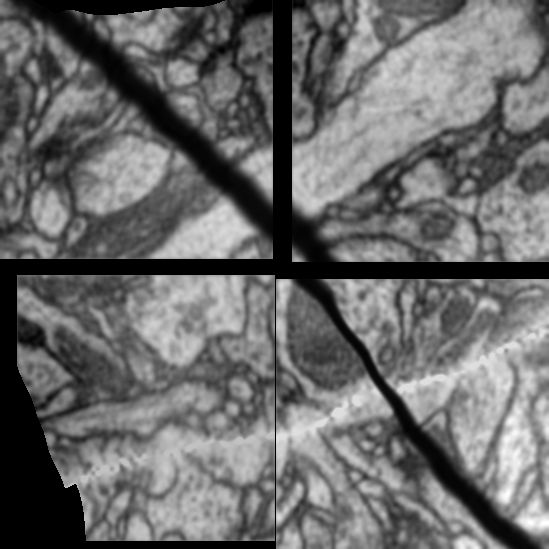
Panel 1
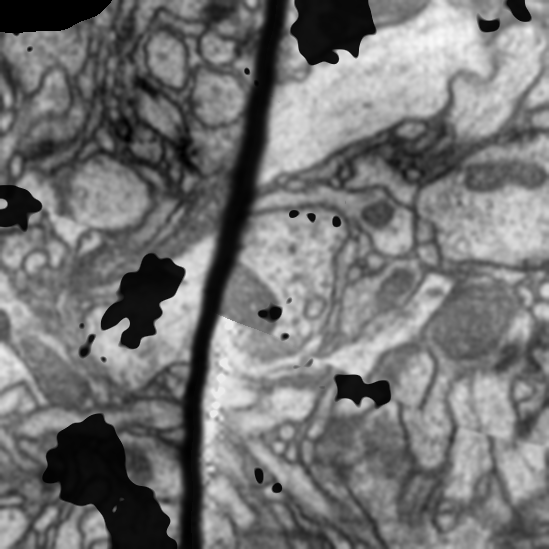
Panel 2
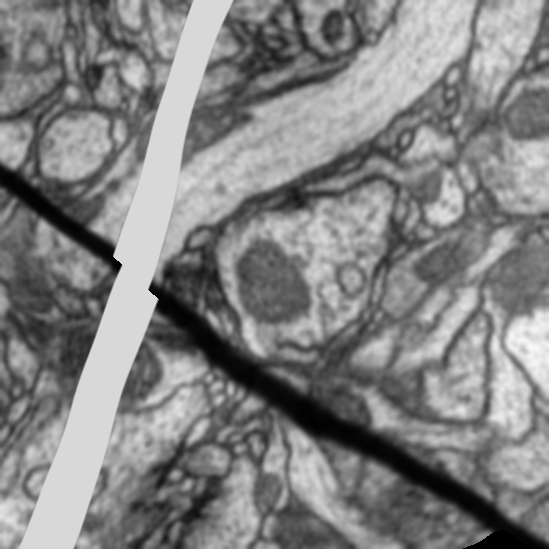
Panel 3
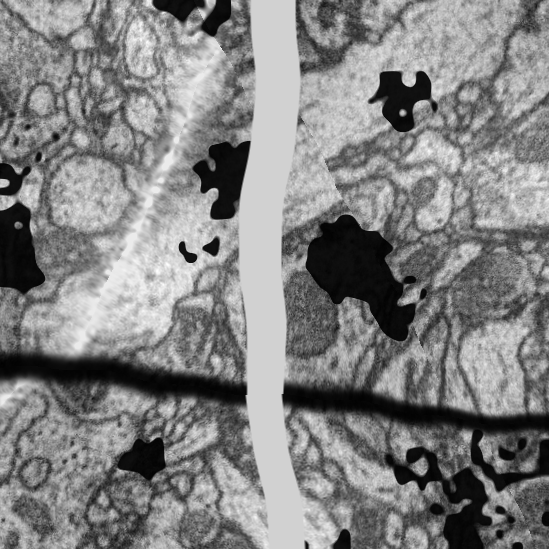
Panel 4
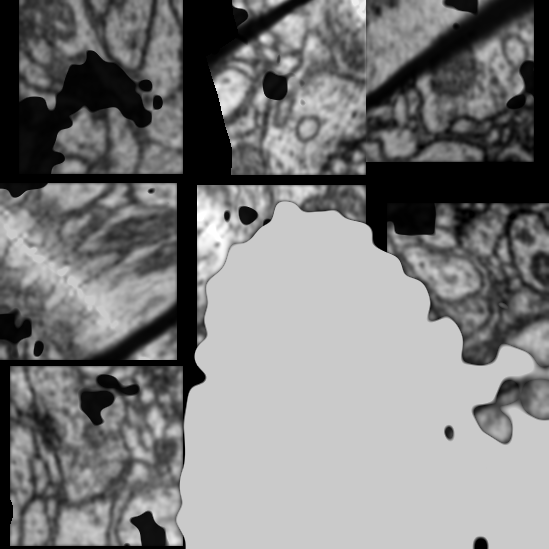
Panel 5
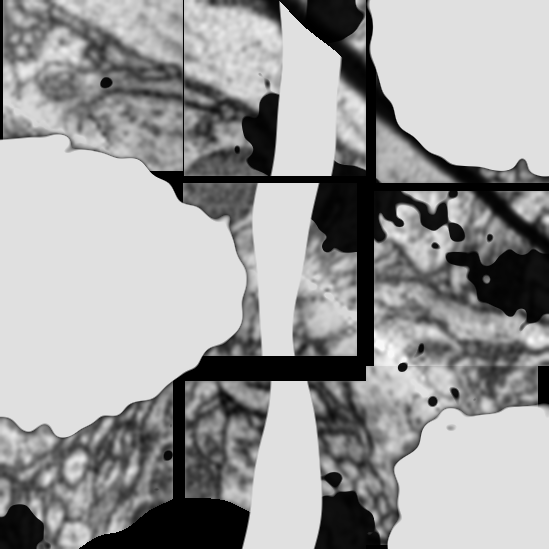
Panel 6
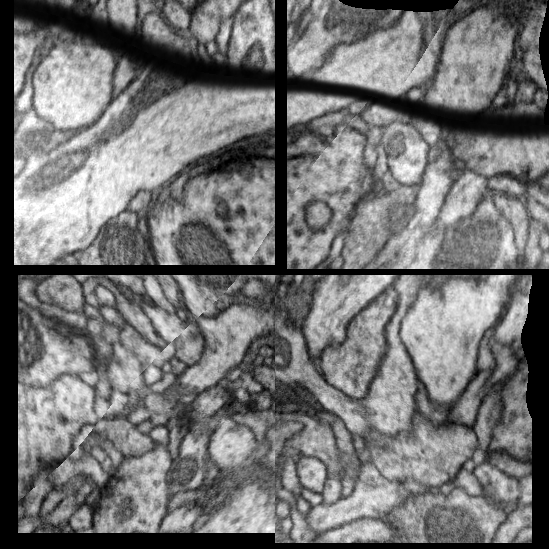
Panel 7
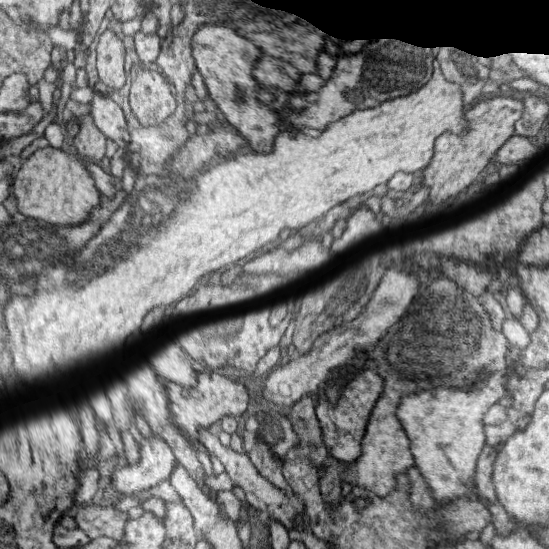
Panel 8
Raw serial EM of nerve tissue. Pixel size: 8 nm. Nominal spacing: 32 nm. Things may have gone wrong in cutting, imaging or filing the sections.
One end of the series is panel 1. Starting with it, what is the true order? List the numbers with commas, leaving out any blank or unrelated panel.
1, 6, 2, 8, 4, 3, 5, 7

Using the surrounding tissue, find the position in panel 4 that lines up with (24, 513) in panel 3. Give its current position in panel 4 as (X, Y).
(18, 502)

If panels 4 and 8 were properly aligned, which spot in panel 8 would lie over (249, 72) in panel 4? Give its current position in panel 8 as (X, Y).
(230, 160)

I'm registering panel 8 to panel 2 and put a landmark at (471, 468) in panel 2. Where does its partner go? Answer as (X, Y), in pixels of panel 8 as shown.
(387, 459)

